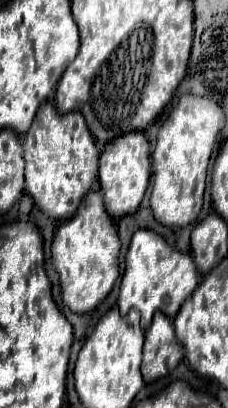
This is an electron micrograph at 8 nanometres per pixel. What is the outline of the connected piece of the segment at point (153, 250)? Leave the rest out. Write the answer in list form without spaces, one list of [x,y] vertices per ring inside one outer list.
[[[140,229],[134,233],[130,249],[126,253],[126,271],[120,285],[118,309],[120,315],[128,315],[130,309],[140,311],[142,329],[148,329],[156,311],[162,311],[166,317],[174,319],[180,305],[194,293],[198,285],[198,271],[190,253],[174,251],[160,235],[154,231]]]

